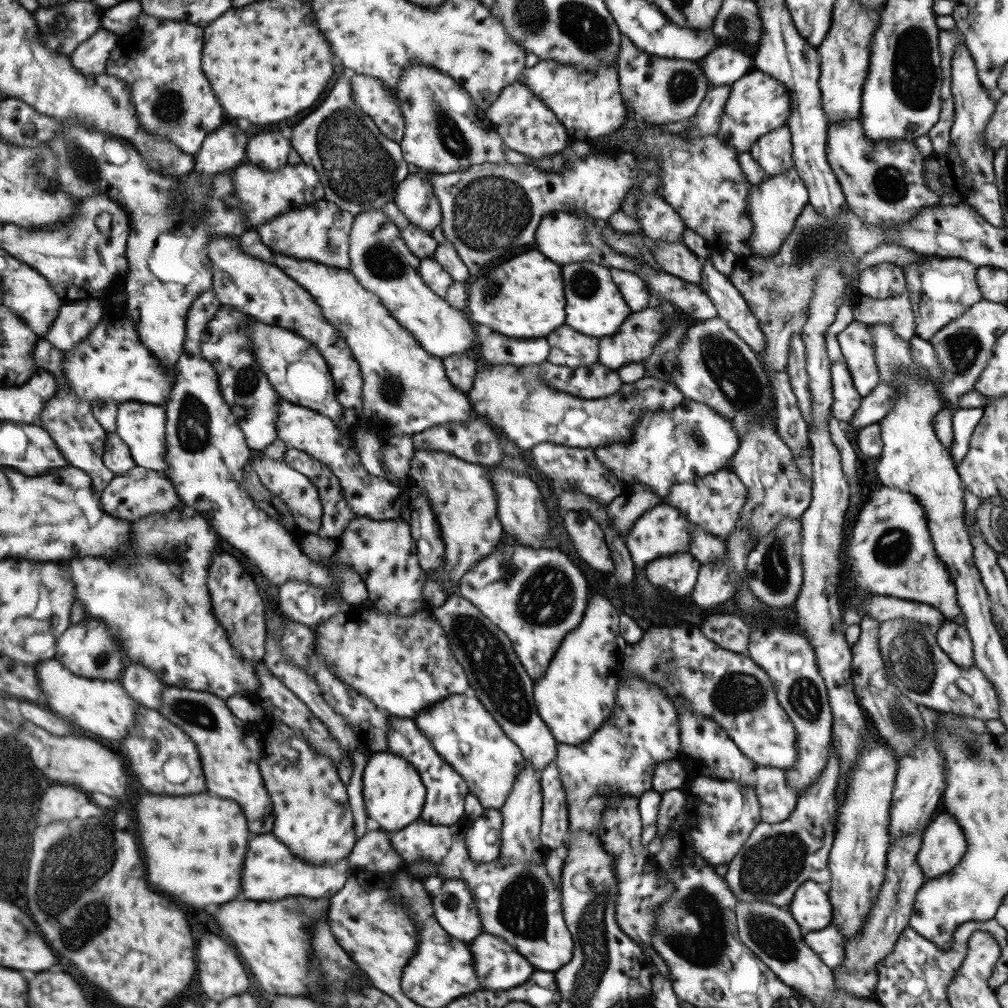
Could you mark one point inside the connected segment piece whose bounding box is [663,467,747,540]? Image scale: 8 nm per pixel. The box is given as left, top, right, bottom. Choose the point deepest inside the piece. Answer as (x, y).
(713, 502)

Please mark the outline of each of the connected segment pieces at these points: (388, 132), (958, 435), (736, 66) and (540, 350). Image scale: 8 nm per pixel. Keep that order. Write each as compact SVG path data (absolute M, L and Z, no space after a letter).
M349 73L351 100L356 108L364 112L389 140L398 143L402 139L404 120L401 116L396 97L380 80L372 76Z
M964 408L952 412L952 443L950 444L949 454L954 464L962 462L967 454L969 439L973 429L979 423L983 415L983 408Z
M728 44L713 49L697 61L709 86L731 84L751 70L749 53Z
M493 331L481 340L478 350L489 365L513 364L519 367L541 365L549 354L549 346L543 338L516 339Z

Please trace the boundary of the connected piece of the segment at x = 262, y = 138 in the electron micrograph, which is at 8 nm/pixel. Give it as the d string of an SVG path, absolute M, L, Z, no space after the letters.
M267 132L248 140L246 158L249 158L249 164L263 170L277 170L286 165L289 150L291 146L287 138L277 132Z

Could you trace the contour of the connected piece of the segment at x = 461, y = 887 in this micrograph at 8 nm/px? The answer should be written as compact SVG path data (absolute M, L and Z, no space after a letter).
M445 879L442 881L441 889L431 899L432 913L437 924L445 932L461 942L469 943L473 938L482 933L481 923L475 909L475 901L471 897L471 892L464 882L457 879Z

